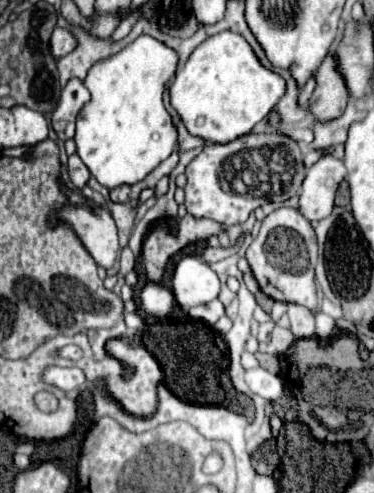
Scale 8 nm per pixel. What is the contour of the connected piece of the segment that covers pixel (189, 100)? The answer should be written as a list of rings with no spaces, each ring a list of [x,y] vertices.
[[[219,32],[201,42],[179,68],[171,86],[171,106],[179,112],[191,136],[227,144],[261,122],[285,92],[285,80],[263,68],[247,40],[235,32]]]

